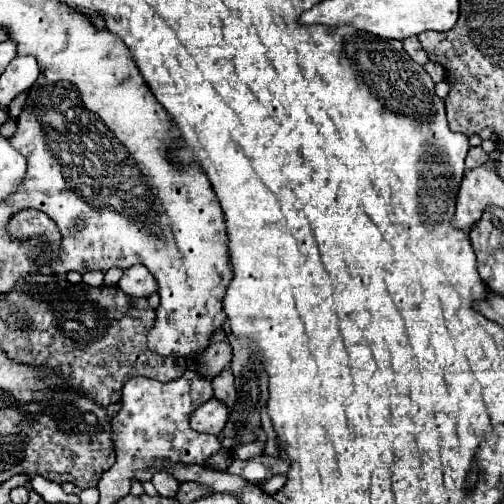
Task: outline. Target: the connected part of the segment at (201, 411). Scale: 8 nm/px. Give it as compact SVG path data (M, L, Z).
M209 398L197 410L193 410L191 428L205 434L219 434L227 422L227 416L229 416L227 404L217 398Z

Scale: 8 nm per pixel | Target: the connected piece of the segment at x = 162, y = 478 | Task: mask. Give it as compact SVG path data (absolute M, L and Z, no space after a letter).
M155 472L153 478L151 478L155 490L161 494L161 496L167 496L167 498L175 498L177 490L179 490L179 482L167 474L167 472Z

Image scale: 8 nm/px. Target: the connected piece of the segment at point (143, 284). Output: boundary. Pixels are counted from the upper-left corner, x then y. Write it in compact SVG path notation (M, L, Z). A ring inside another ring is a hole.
M137 264L133 268L123 270L123 276L117 286L129 296L151 296L157 288L157 282L145 266Z

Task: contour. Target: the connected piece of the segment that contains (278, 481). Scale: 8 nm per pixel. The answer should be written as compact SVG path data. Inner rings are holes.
M281 474L281 476L273 476L273 478L269 478L267 482L259 484L259 488L263 488L267 494L275 494L277 490L281 490L283 484L285 484L285 476Z

